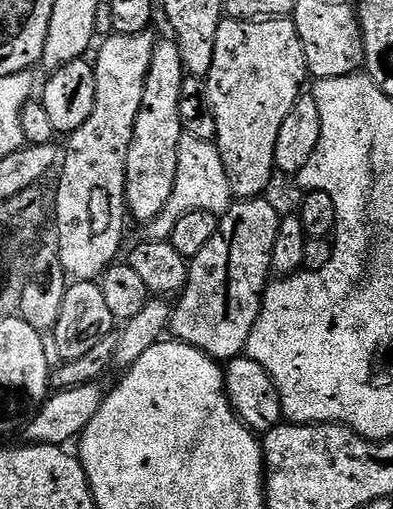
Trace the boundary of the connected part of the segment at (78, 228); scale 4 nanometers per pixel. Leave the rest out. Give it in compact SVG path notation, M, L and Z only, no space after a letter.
M150 31L138 34L115 32L102 46L99 44L98 58L93 58L94 78L96 79L96 103L88 123L69 134L60 161L62 174L56 179L57 203L54 210L54 230L59 235L56 253L61 265L73 280L99 280L106 269L117 260L124 239L124 225L128 222L126 207L126 172L128 171L128 151L132 147L132 135L136 127L136 115L144 99L144 83L148 79L148 67L152 63L156 37Z

